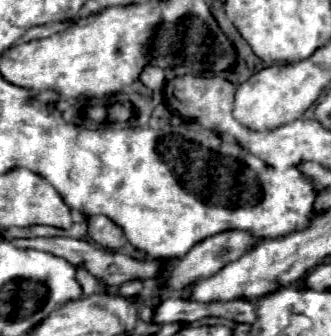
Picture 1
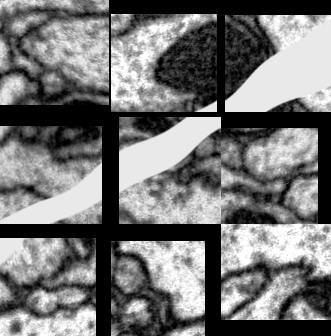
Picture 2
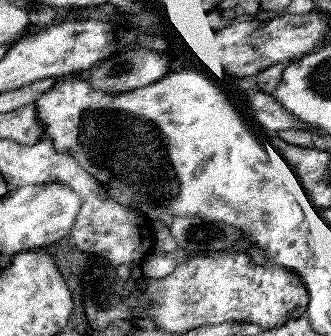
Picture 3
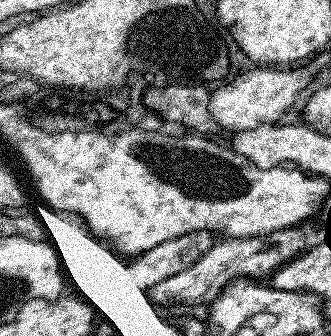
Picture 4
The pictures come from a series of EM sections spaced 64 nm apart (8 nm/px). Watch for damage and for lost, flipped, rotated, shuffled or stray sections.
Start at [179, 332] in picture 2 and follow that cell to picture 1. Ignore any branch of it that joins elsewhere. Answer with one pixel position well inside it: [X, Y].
[210, 256]

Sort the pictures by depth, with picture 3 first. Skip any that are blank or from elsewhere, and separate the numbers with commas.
3, 1, 4, 2

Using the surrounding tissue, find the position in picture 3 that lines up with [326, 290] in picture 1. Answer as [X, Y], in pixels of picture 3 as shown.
[46, 3]

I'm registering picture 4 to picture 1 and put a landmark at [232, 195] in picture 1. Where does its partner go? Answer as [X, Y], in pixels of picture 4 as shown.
[213, 187]

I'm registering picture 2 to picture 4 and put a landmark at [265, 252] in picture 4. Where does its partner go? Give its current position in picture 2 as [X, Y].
[325, 275]

